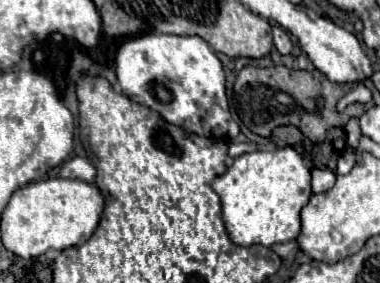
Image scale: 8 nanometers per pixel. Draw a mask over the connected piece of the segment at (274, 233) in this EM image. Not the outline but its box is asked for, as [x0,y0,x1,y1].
[213,146,311,248]

